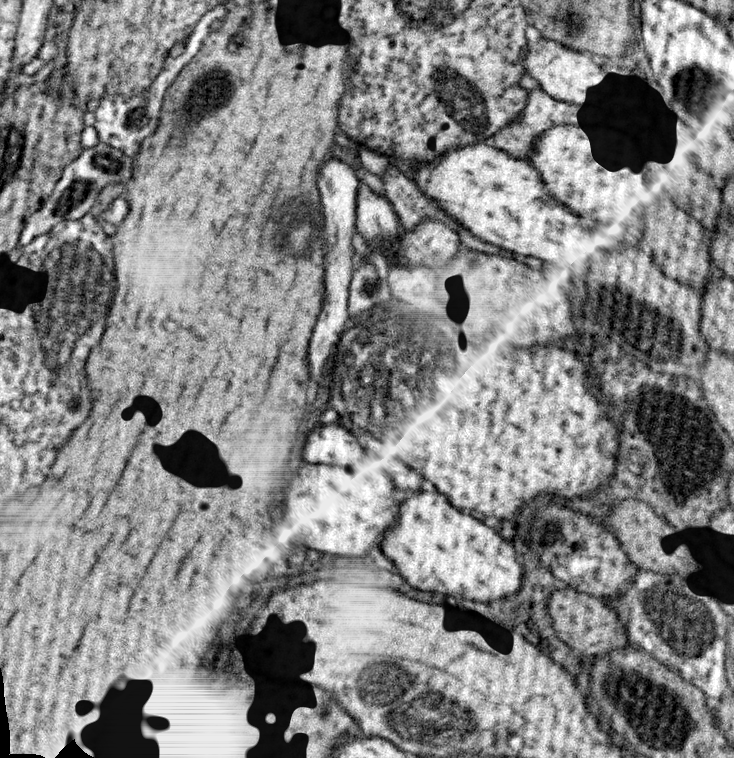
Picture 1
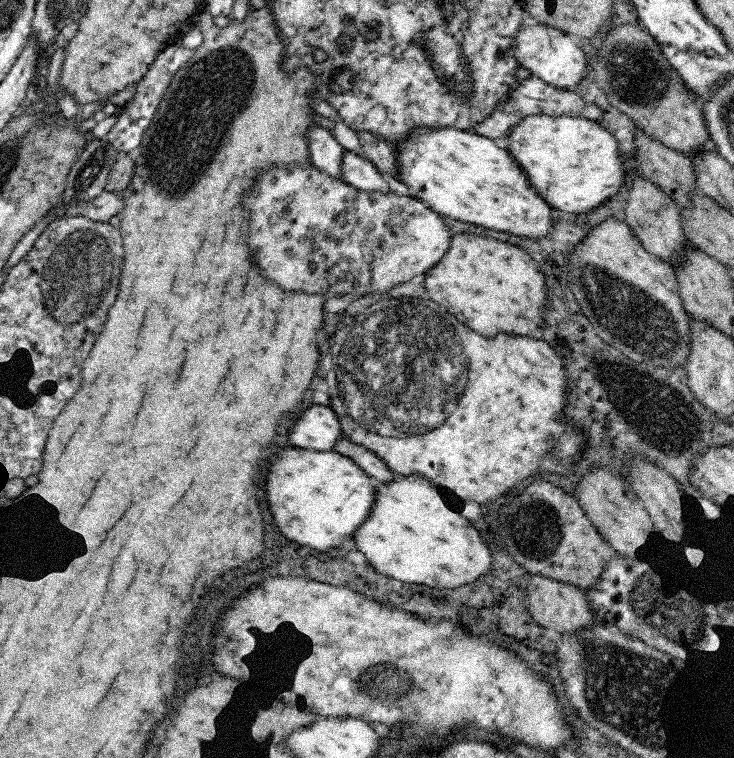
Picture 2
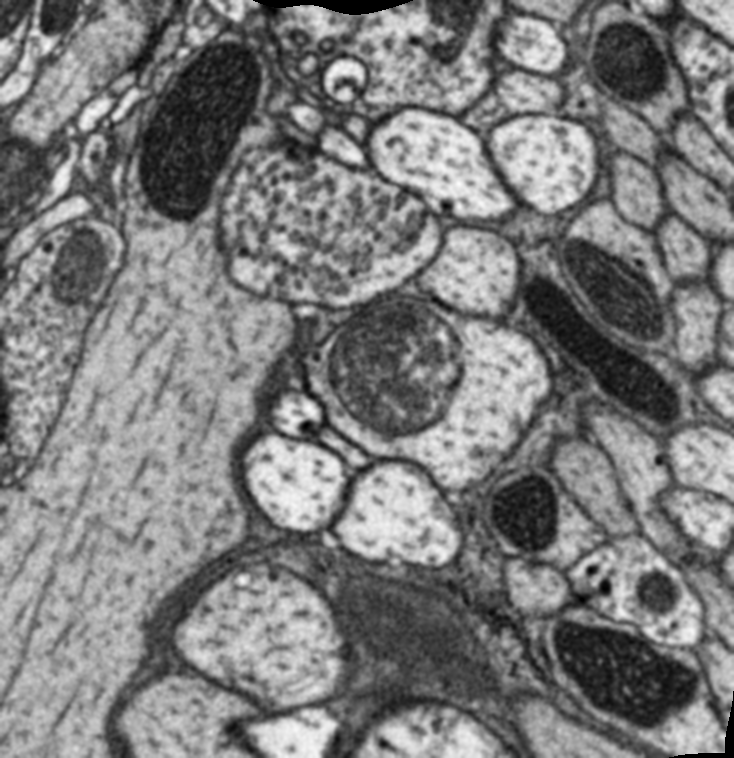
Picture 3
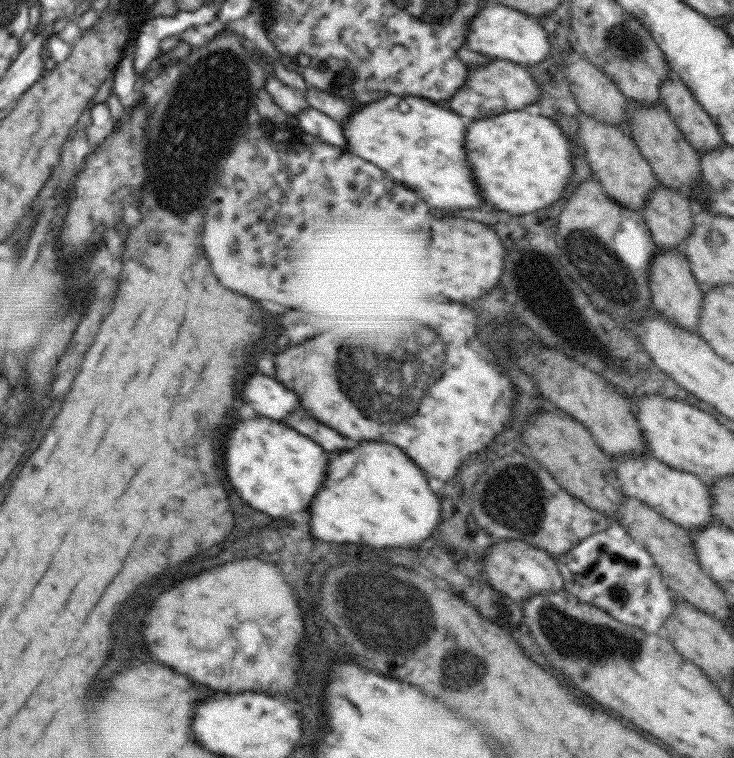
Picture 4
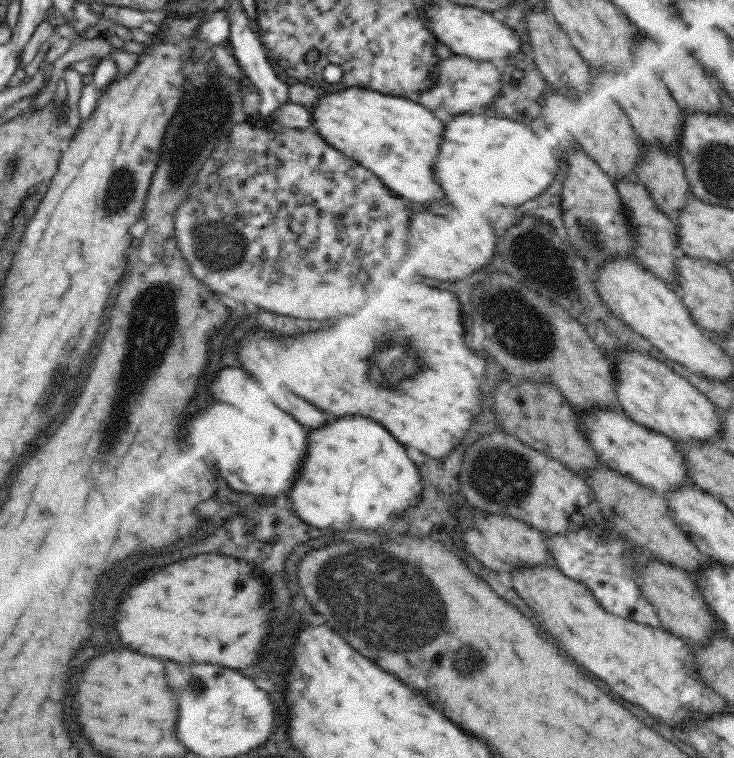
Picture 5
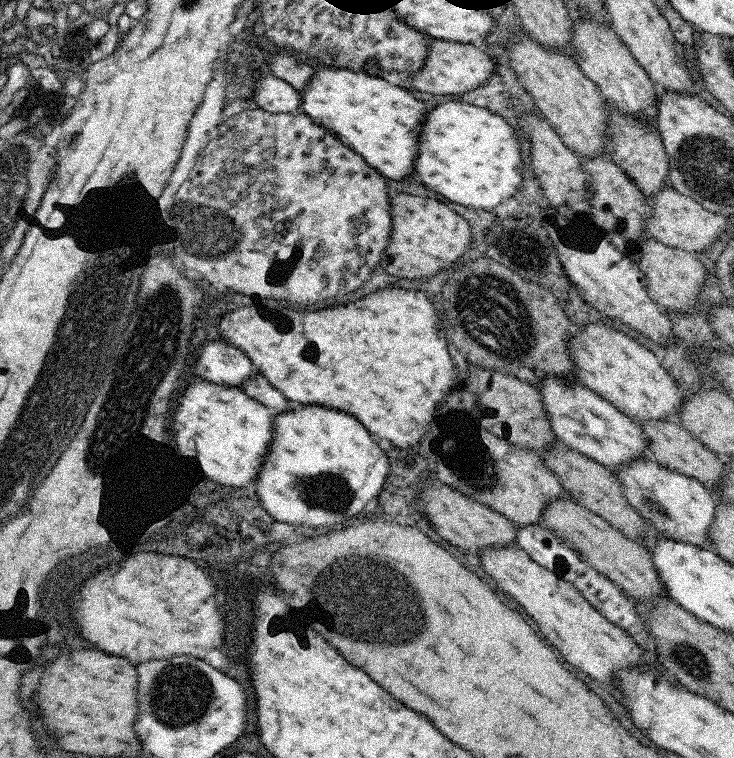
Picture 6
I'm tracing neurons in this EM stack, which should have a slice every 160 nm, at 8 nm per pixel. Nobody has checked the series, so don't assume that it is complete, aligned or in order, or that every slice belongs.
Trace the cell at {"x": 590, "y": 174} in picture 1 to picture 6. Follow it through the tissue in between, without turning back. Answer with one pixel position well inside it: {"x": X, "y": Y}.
{"x": 469, "y": 155}

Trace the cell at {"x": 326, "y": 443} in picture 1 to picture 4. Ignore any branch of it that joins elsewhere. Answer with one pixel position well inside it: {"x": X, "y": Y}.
{"x": 267, "y": 398}

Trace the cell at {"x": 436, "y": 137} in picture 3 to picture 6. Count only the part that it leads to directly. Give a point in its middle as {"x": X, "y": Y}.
{"x": 382, "y": 123}

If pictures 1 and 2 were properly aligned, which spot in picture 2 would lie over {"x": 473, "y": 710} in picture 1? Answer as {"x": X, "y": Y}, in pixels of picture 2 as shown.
{"x": 468, "y": 715}

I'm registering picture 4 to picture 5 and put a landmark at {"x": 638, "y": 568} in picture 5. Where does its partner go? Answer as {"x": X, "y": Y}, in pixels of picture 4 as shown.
{"x": 631, "y": 574}

